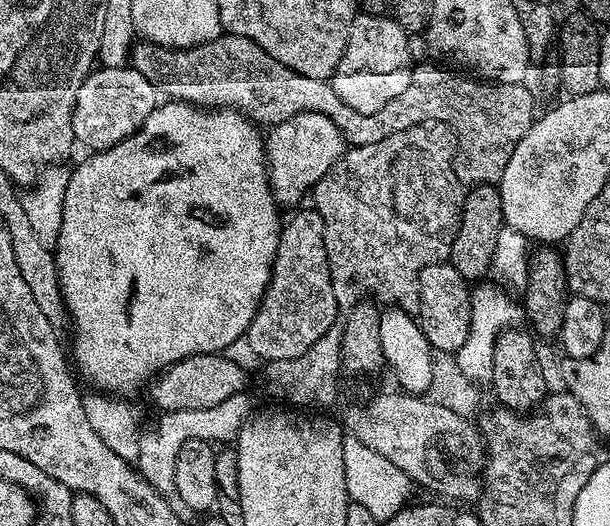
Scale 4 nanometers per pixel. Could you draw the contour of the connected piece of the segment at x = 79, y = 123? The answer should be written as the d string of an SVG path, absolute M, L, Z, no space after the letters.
M118 65L93 73L78 94L78 100L73 113L75 140L87 150L99 152L142 129L145 119L149 119L152 111L161 104L161 93L145 79L145 75L141 75L141 71Z

